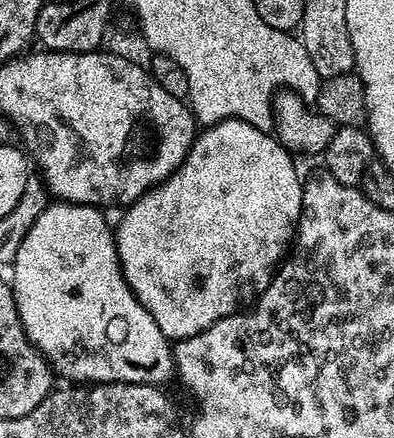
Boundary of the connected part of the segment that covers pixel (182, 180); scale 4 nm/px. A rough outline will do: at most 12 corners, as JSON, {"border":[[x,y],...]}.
{"border":[[203,130],[116,226],[171,340],[287,257],[303,179],[273,133]]}

